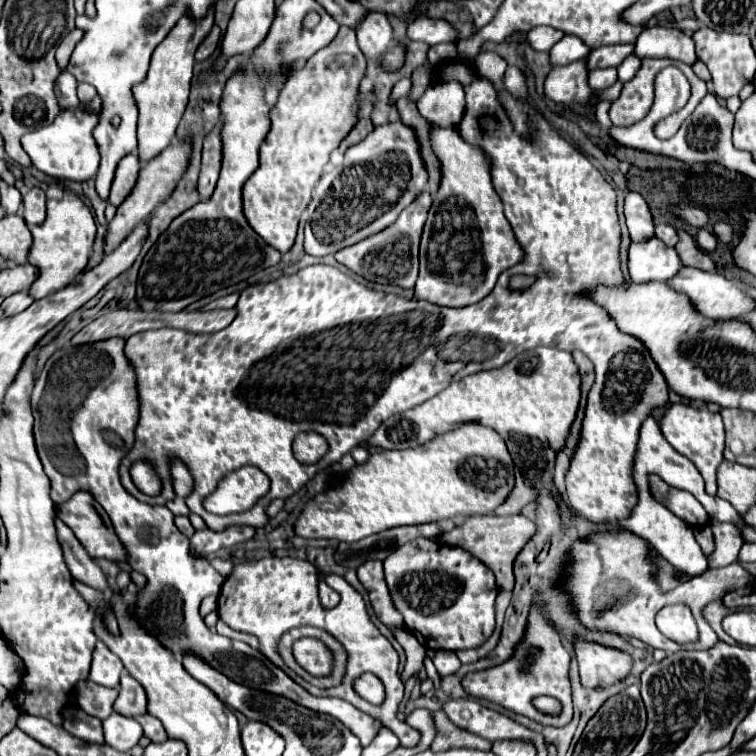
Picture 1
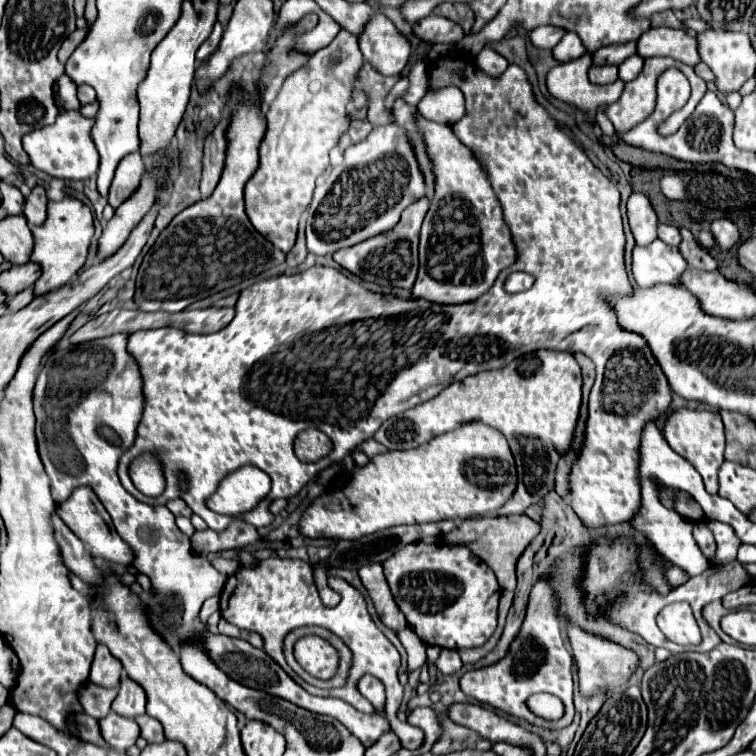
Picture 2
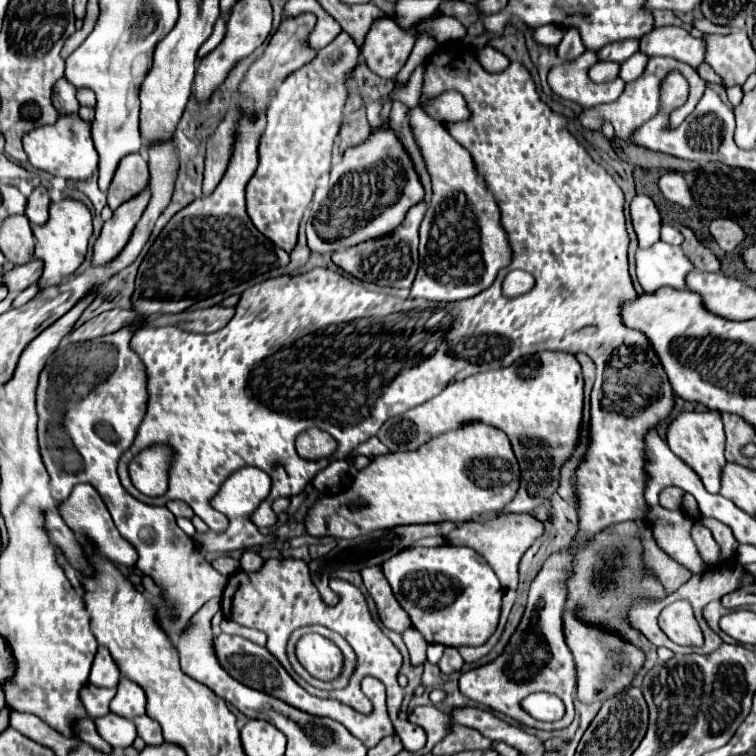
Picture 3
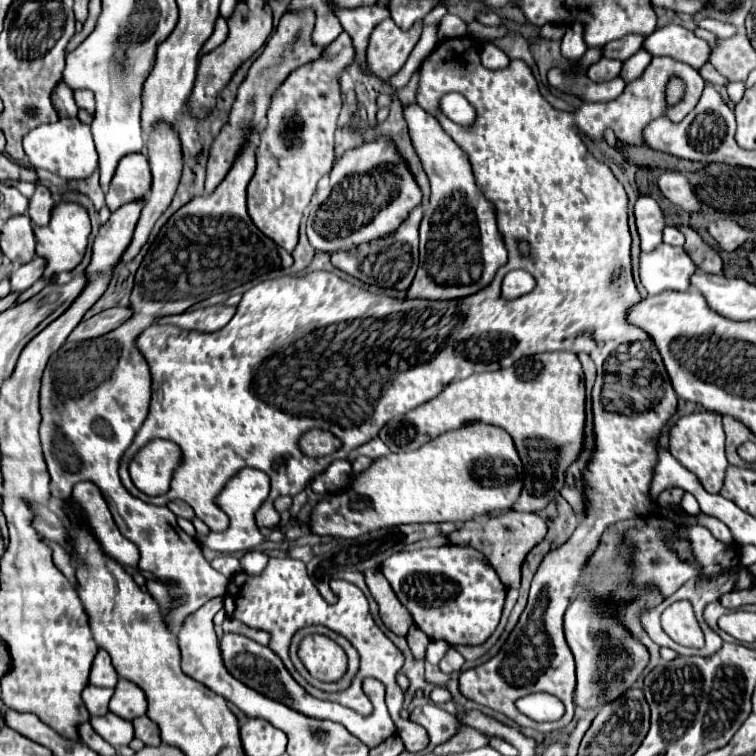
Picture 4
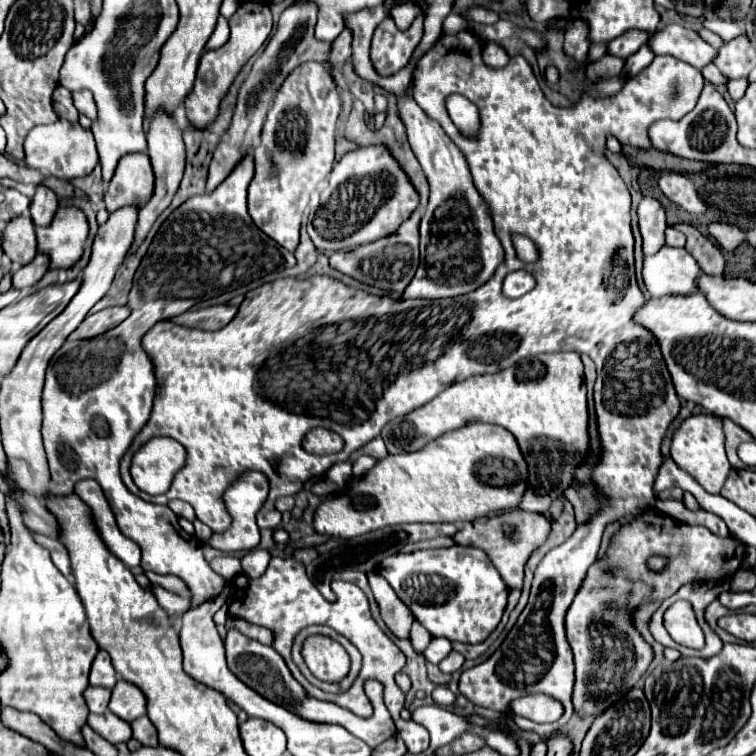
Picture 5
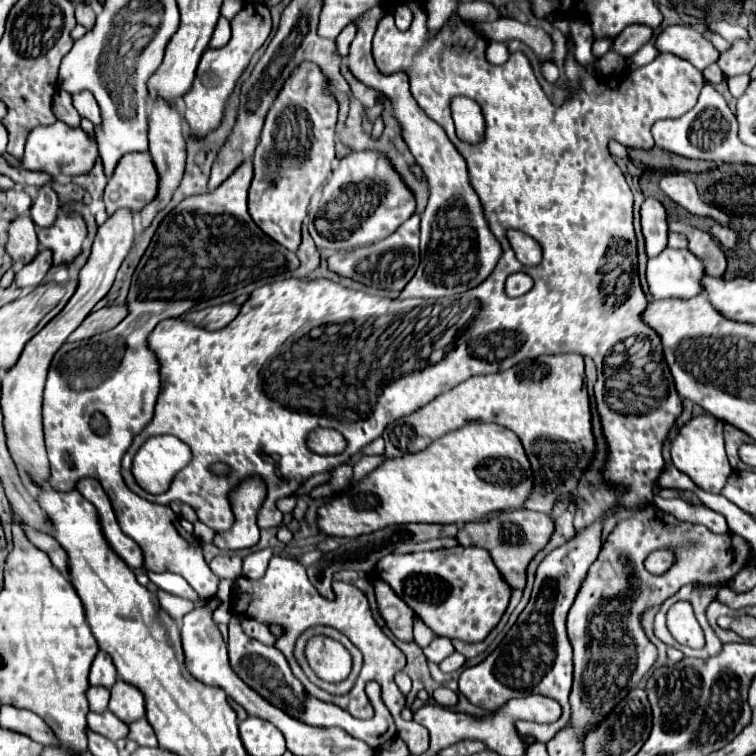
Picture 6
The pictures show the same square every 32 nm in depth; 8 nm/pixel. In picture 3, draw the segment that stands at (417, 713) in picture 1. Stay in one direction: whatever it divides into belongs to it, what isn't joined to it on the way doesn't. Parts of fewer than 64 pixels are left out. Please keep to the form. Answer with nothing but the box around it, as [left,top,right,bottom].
[412,704,450,754]

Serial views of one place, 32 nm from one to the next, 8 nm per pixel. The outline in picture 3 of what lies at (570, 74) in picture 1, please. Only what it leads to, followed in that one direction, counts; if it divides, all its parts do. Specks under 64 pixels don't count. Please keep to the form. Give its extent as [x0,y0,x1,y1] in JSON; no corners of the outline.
[548,50,624,108]

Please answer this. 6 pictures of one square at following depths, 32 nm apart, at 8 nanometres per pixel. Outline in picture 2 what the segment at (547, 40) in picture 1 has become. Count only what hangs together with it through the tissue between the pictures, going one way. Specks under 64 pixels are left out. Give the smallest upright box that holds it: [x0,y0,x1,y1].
[530,26,564,50]

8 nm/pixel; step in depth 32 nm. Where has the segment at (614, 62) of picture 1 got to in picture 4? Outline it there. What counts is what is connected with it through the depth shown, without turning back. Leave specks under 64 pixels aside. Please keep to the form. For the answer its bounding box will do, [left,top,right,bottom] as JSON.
[602,36,644,60]

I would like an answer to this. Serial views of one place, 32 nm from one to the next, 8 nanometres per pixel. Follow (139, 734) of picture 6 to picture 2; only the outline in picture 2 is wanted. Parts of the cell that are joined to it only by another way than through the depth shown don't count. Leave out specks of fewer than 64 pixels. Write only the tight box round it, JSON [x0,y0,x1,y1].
[134,714,166,744]

